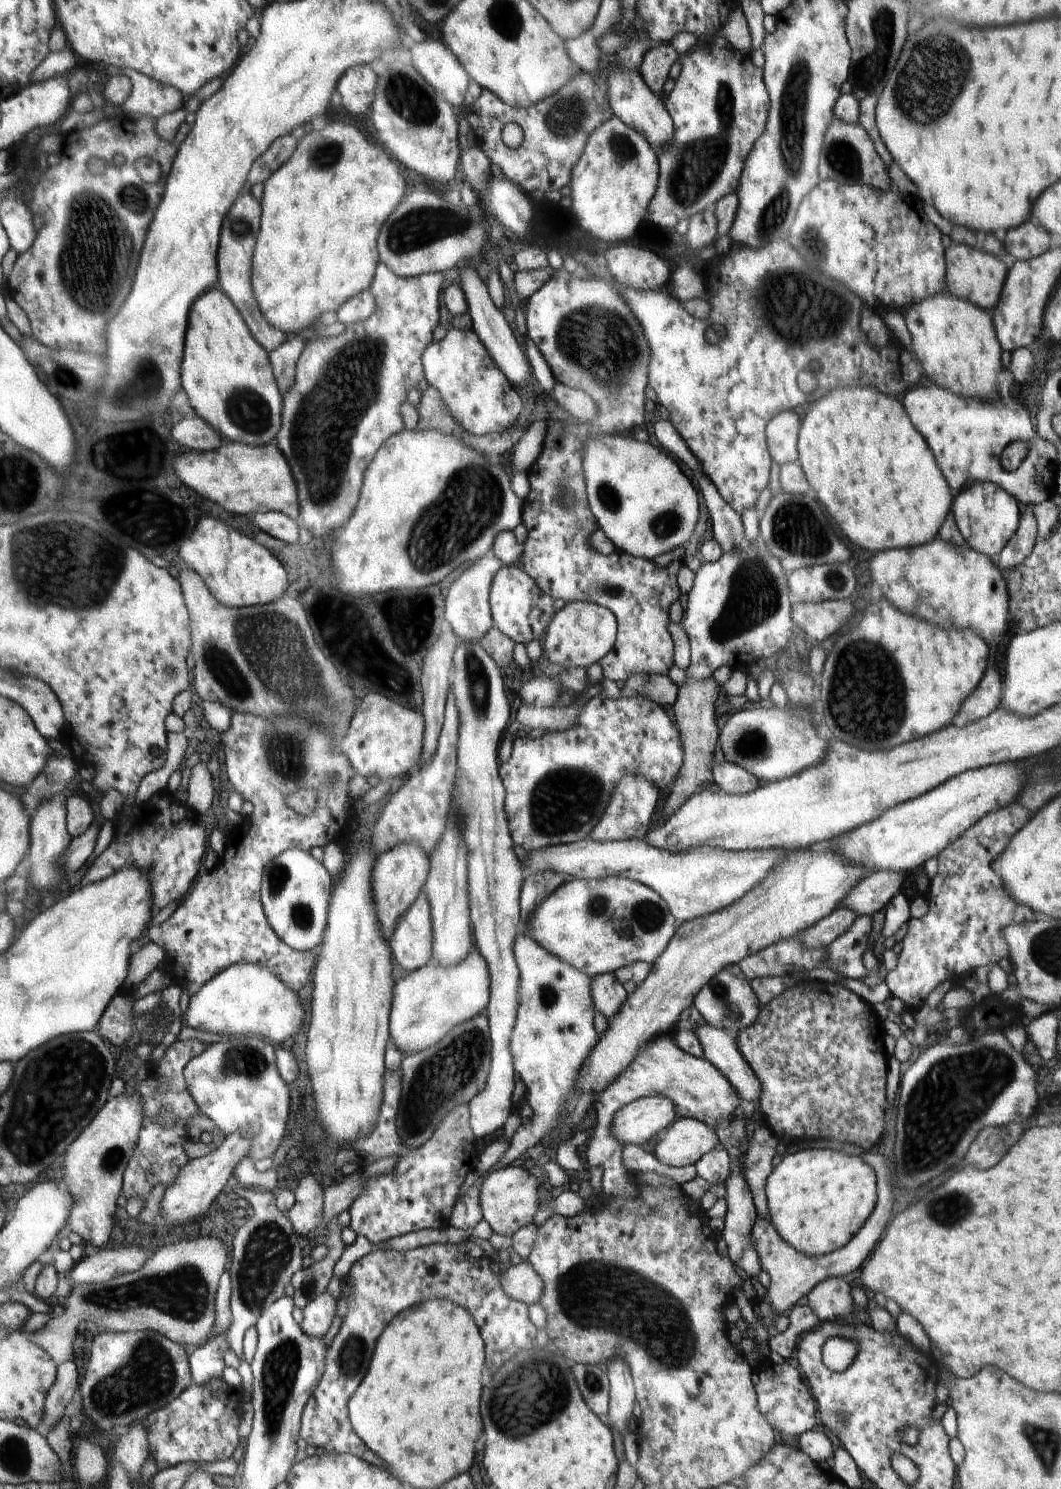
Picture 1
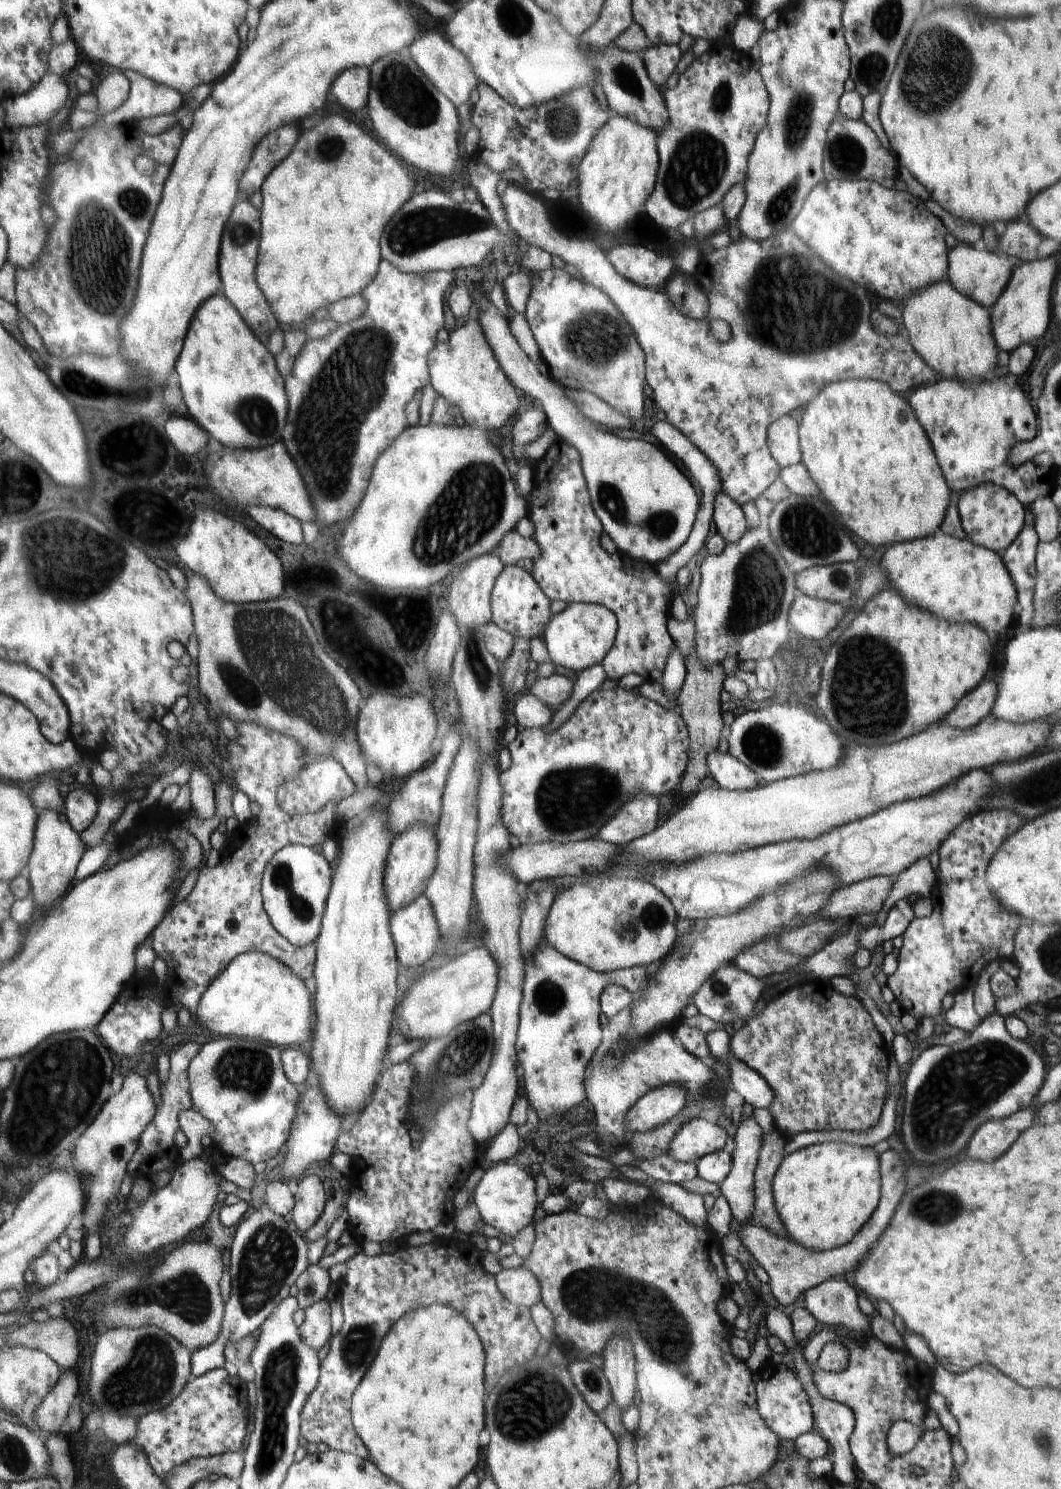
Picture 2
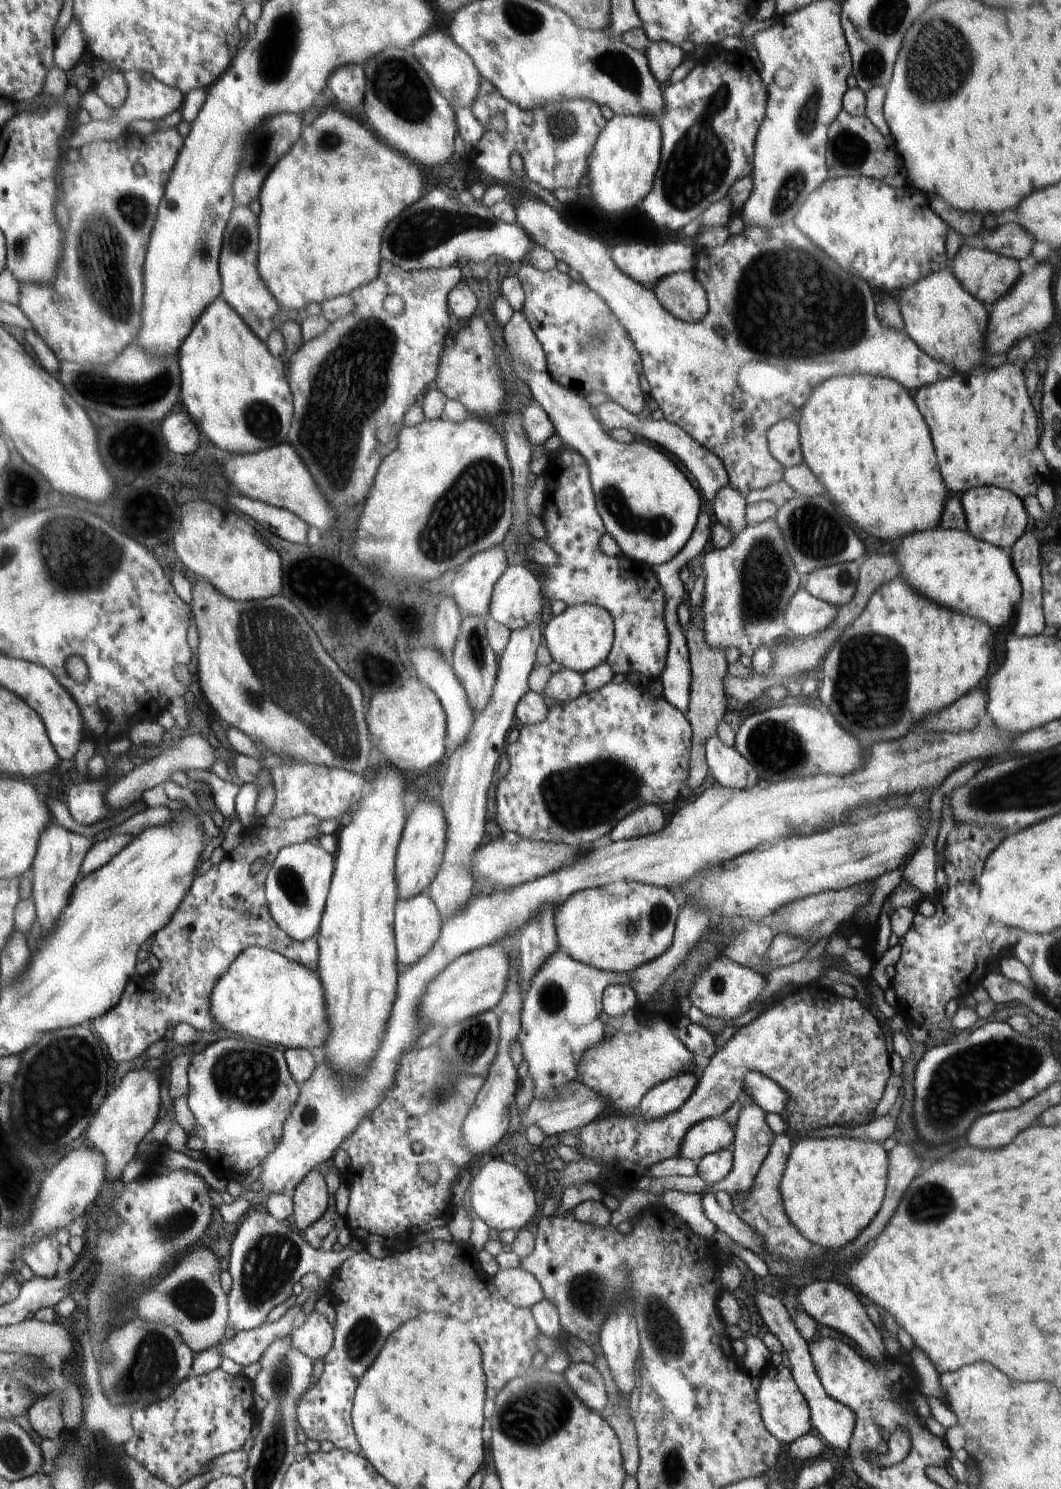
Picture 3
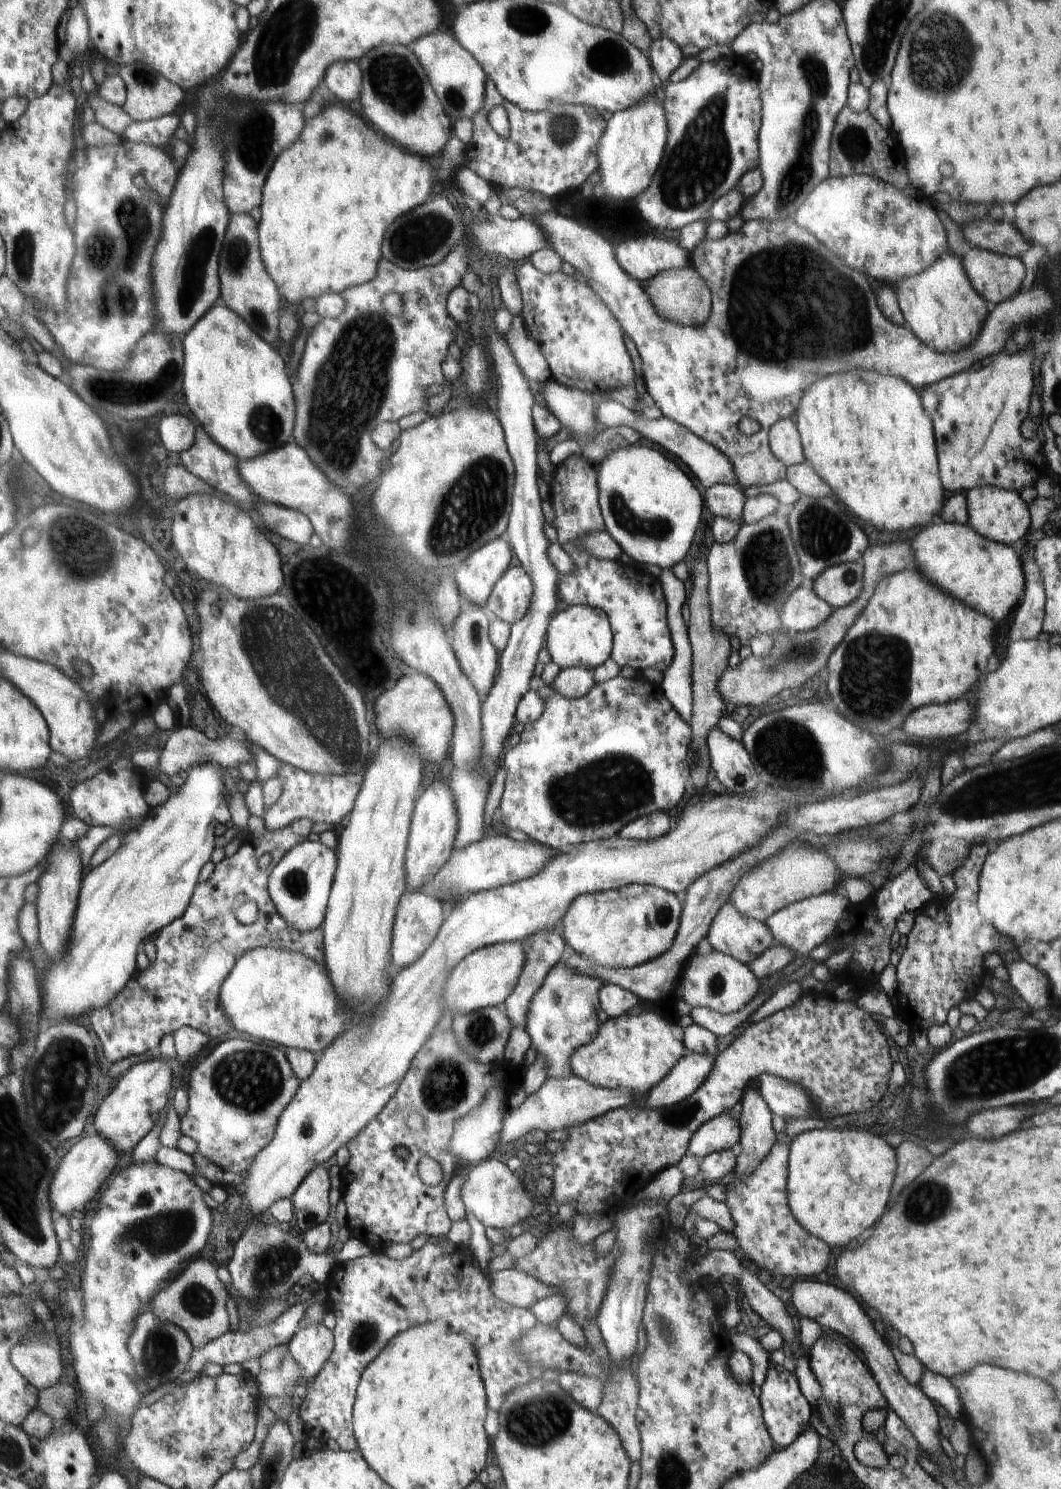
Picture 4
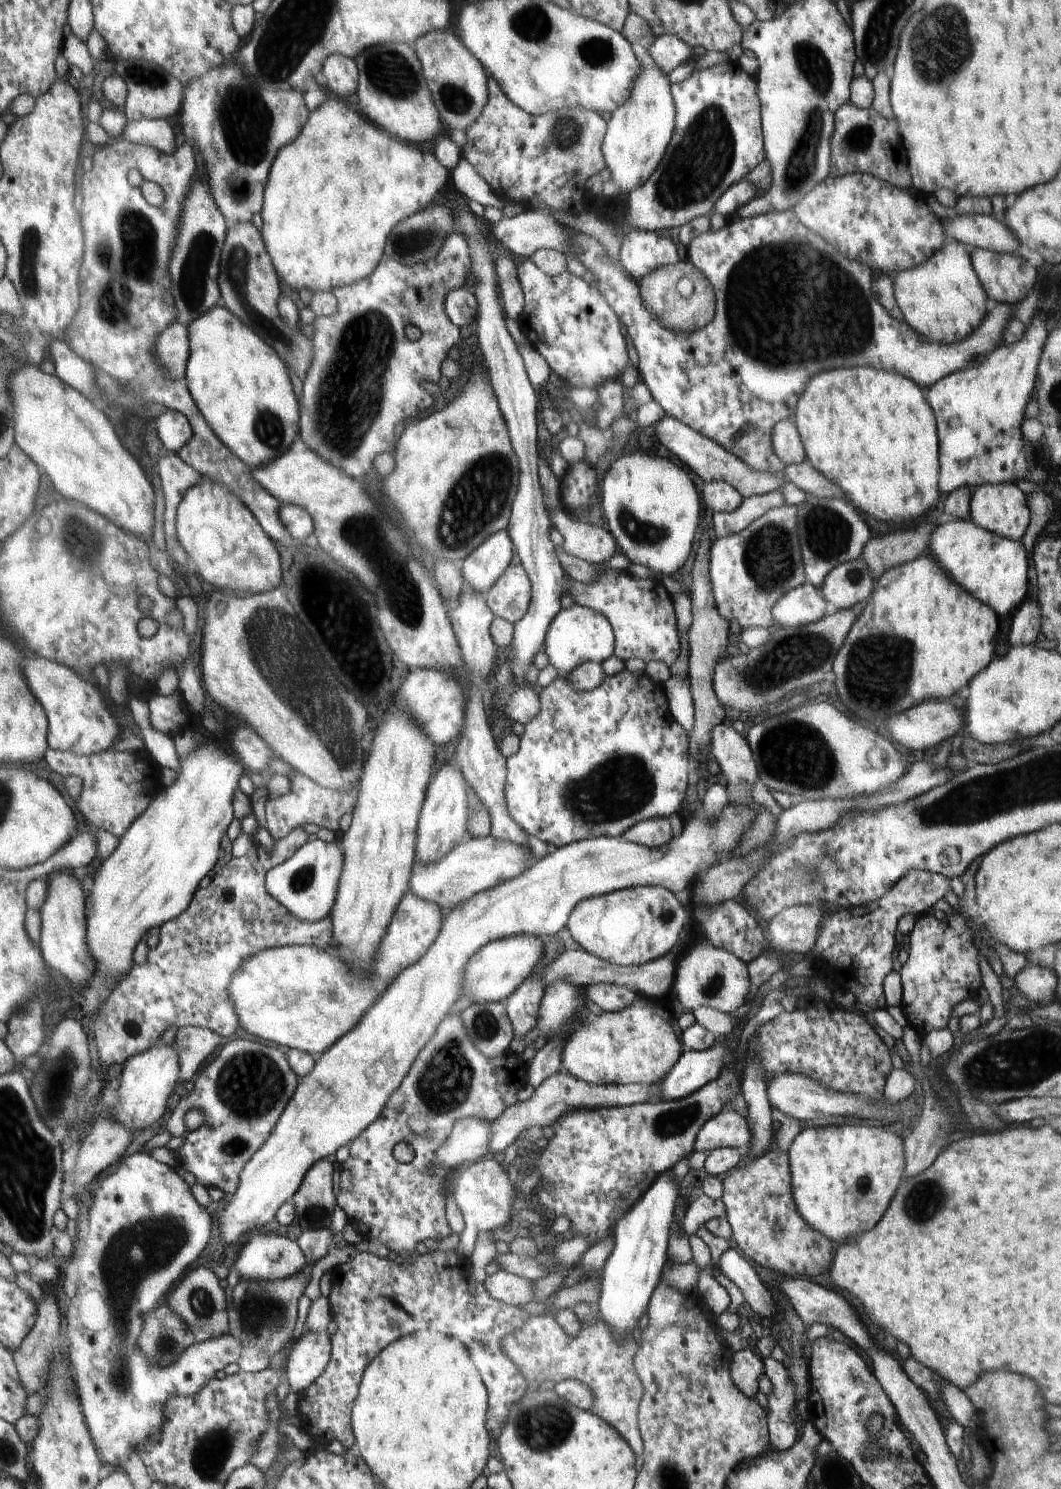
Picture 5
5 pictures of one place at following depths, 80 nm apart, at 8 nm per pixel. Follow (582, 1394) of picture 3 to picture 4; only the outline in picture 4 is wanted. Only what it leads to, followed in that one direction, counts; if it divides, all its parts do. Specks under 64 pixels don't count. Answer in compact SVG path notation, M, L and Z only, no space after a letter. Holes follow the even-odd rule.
M578 1371L562 1373L558 1382L561 1388L585 1409L596 1411L603 1399L603 1384L598 1377Z

